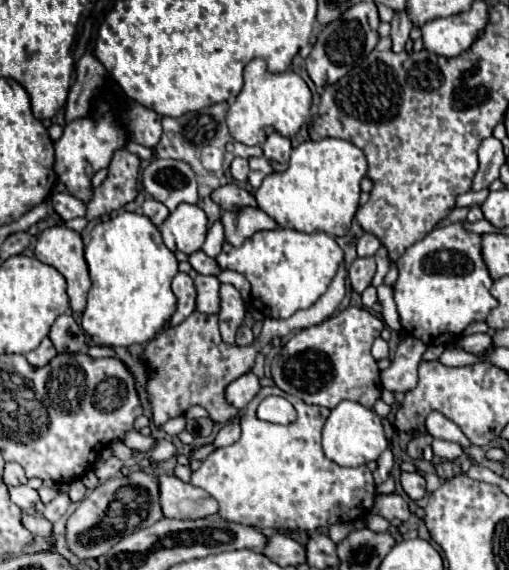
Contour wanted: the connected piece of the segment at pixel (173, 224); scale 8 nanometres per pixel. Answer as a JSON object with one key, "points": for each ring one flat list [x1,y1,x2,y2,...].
{"points":[[181,204,161,224,165,246,181,250,185,254,197,252,207,234,207,216,197,204]]}

